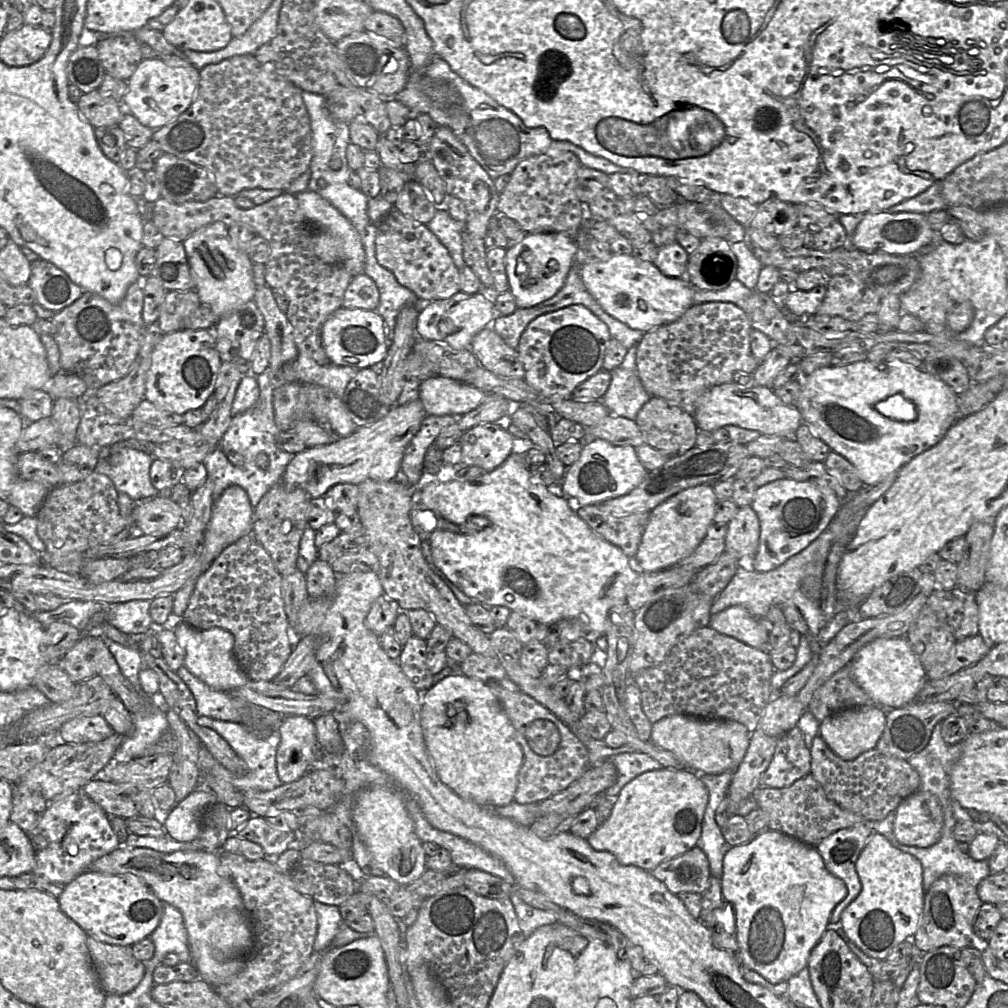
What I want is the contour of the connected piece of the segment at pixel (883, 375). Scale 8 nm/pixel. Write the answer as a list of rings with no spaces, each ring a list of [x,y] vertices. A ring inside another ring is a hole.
[[[868,359],[847,365],[822,367],[802,377],[801,392],[797,400],[803,423],[814,436],[825,442],[832,451],[845,457],[857,470],[864,486],[873,486],[887,476],[898,472],[901,467],[917,455],[938,444],[949,428],[959,420],[958,395],[937,377],[922,368],[906,363],[869,361]],[[895,394],[911,401],[917,410],[913,421],[900,421],[885,417],[874,407],[875,404]]]

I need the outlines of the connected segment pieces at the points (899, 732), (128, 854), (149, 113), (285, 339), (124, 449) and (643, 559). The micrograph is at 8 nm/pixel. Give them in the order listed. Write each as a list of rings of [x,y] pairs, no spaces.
[[[955,702],[910,703],[901,708],[889,709],[886,713],[885,728],[876,749],[887,756],[907,760],[927,745],[932,730],[939,721],[955,713]]]
[[[121,845],[116,850],[96,859],[88,871],[117,875],[130,873],[139,877],[164,904],[177,908],[184,920],[188,934],[191,960],[201,979],[212,987],[226,984],[238,971],[240,958],[254,946],[255,937],[249,915],[244,907],[240,892],[230,876],[218,873],[219,852],[176,851],[162,853],[149,848],[127,848]]]
[[[159,58],[142,60],[127,80],[127,92],[122,99],[125,112],[131,113],[140,123],[153,130],[173,122],[194,101],[199,71],[193,65],[172,67]]]
[[[267,285],[258,286],[253,299],[264,319],[264,333],[270,340],[269,375],[272,376],[284,364],[295,360],[299,351],[293,339],[292,326],[279,310],[273,290]]]
[[[131,446],[102,447],[94,471],[110,478],[118,492],[126,493],[134,501],[142,500],[160,495],[150,481],[153,460]]]
[[[698,485],[680,491],[652,509],[634,557],[642,570],[661,571],[691,555],[713,523],[717,501],[711,486]]]

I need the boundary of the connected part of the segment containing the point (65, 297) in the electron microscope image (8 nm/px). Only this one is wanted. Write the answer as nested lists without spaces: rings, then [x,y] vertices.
[[[42,258],[31,262],[27,284],[34,291],[36,302],[54,313],[71,305],[84,292],[63,270]]]

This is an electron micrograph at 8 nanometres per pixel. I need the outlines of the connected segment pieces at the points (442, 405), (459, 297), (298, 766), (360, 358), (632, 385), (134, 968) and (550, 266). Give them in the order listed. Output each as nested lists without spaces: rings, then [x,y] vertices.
[[[442,376],[420,382],[418,391],[418,399],[427,415],[462,416],[477,408],[488,396],[472,385]]]
[[[483,290],[475,294],[459,291],[450,298],[427,301],[416,320],[415,332],[417,337],[433,342],[443,342],[454,349],[470,350],[473,337],[498,315],[495,304]]]
[[[287,715],[277,729],[280,734],[276,752],[277,774],[282,784],[288,784],[316,767],[320,747],[314,719]]]
[[[339,308],[322,326],[323,348],[334,365],[353,368],[377,368],[387,353],[383,318],[376,312]]]
[[[617,367],[609,371],[611,382],[601,402],[614,415],[636,419],[641,407],[652,397],[644,389],[636,369]]]
[[[87,935],[87,948],[106,994],[126,994],[142,980],[145,963],[133,956],[131,946],[107,944]]]
[[[527,233],[522,240],[511,243],[506,249],[505,265],[509,291],[517,307],[530,308],[553,297],[563,287],[577,252],[578,246],[574,238],[563,233]]]

